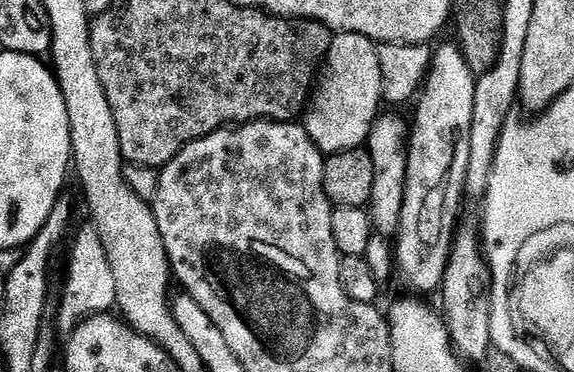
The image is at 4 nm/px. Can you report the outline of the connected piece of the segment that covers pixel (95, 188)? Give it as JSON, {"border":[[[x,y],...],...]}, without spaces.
{"border":[[[65,60],[61,67],[57,69],[57,76],[62,83],[71,114],[71,127],[73,129],[73,156],[77,161],[77,170],[79,166],[79,176],[83,179],[83,192],[87,195],[87,208],[91,211],[92,218],[95,219],[92,220],[94,227],[99,229],[99,237],[103,243],[103,249],[107,251],[107,261],[113,270],[113,278],[115,279],[115,304],[117,305],[117,308],[120,308],[120,310],[124,312],[124,314],[122,313],[124,317],[131,317],[129,324],[136,333],[146,336],[148,340],[158,344],[159,347],[164,350],[172,350],[171,348],[186,349],[188,347],[187,339],[184,338],[179,331],[179,327],[177,326],[177,322],[175,321],[175,317],[173,315],[173,304],[169,299],[169,296],[167,300],[167,287],[169,287],[170,284],[173,284],[173,271],[166,254],[167,247],[163,245],[161,230],[157,224],[157,218],[155,216],[147,216],[147,211],[151,209],[150,203],[145,208],[143,208],[143,205],[148,202],[147,200],[143,201],[141,204],[135,204],[135,198],[139,195],[139,192],[137,191],[133,196],[131,196],[131,193],[133,193],[136,189],[133,188],[131,191],[127,192],[127,190],[131,187],[128,177],[125,176],[119,180],[120,174],[125,172],[125,161],[123,159],[123,151],[121,150],[121,142],[119,141],[119,124],[115,120],[115,112],[111,109],[111,100],[107,96],[106,87],[101,86],[100,81],[99,84],[95,81],[95,74],[97,76],[97,64],[83,64],[83,62],[73,62],[73,60]]]}

